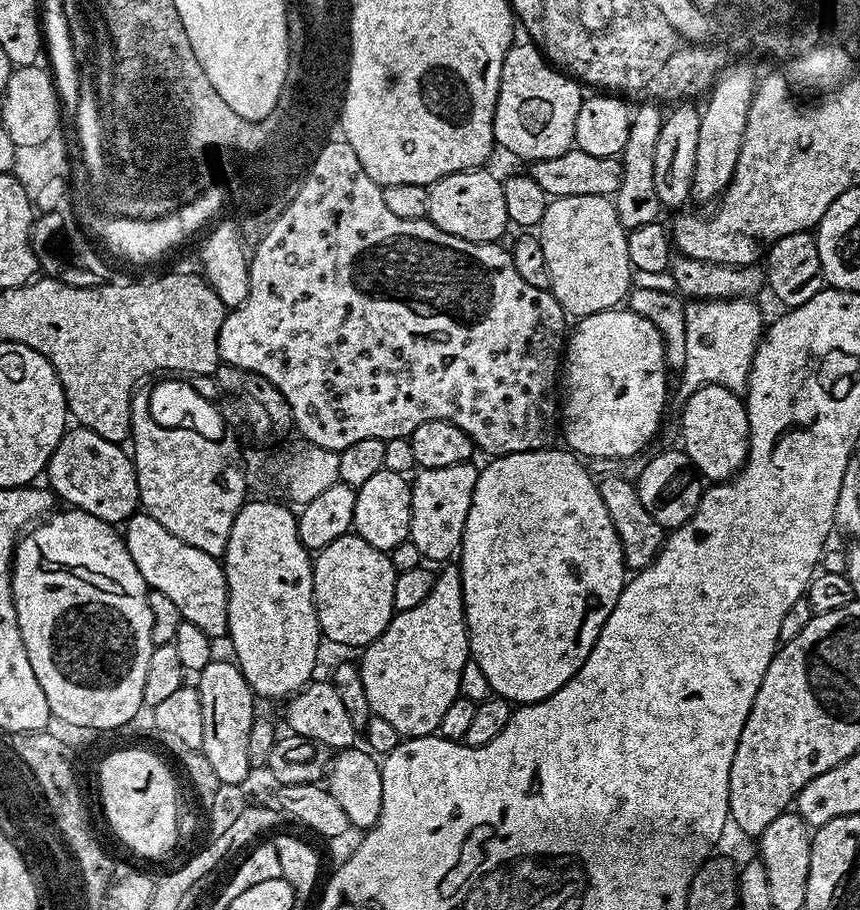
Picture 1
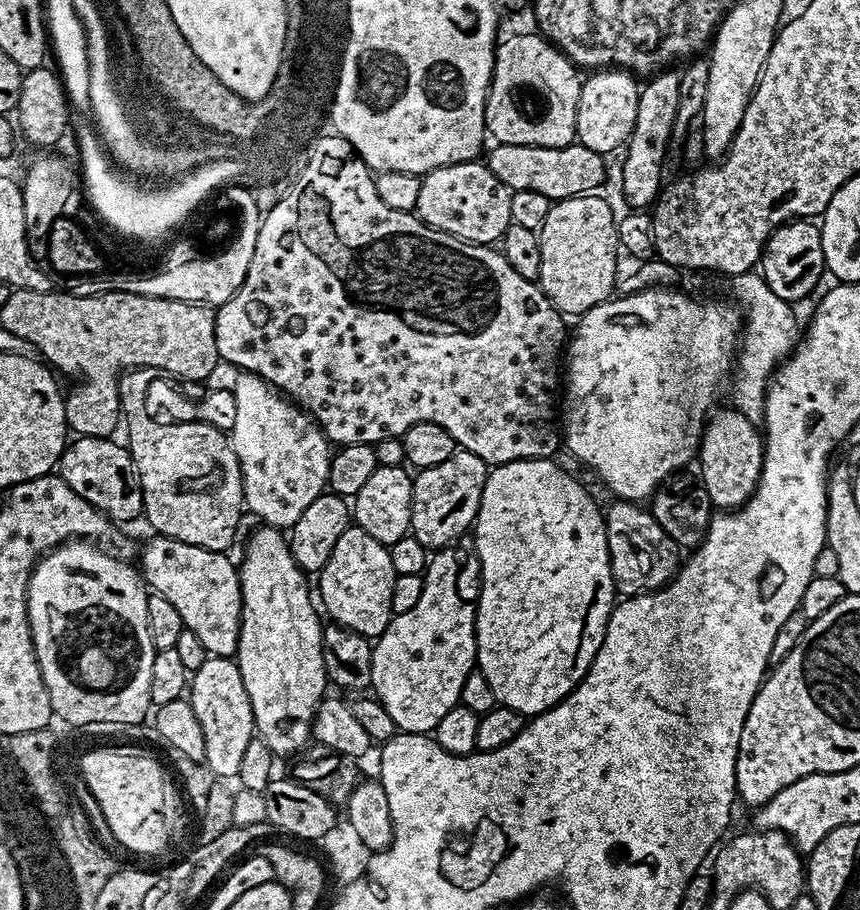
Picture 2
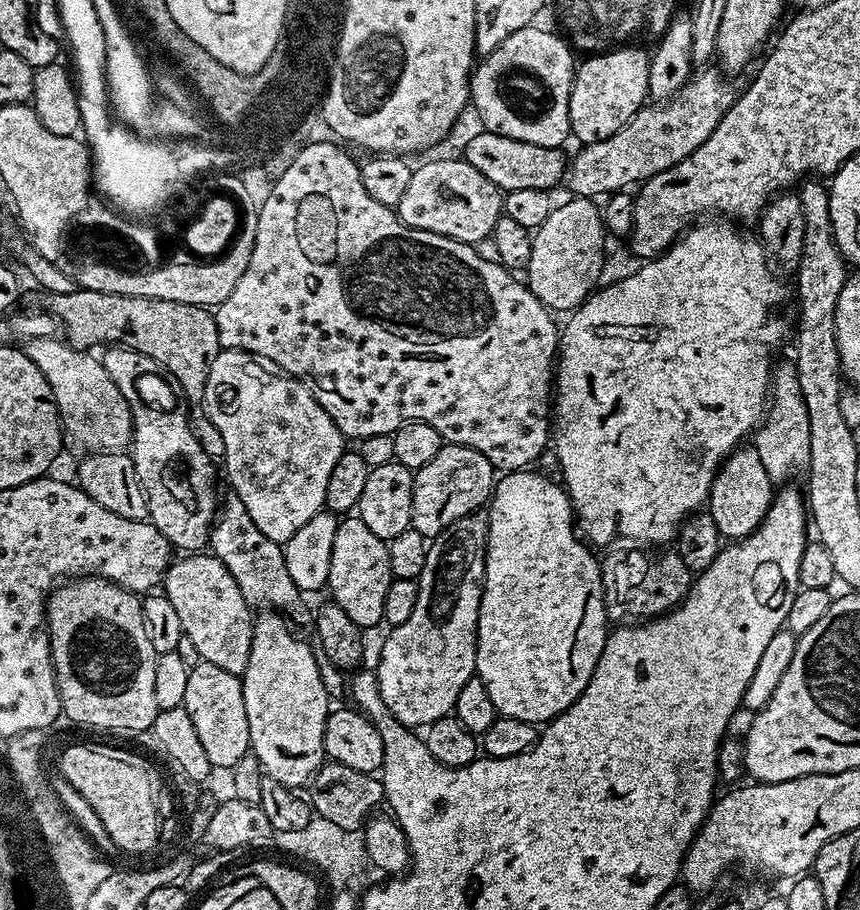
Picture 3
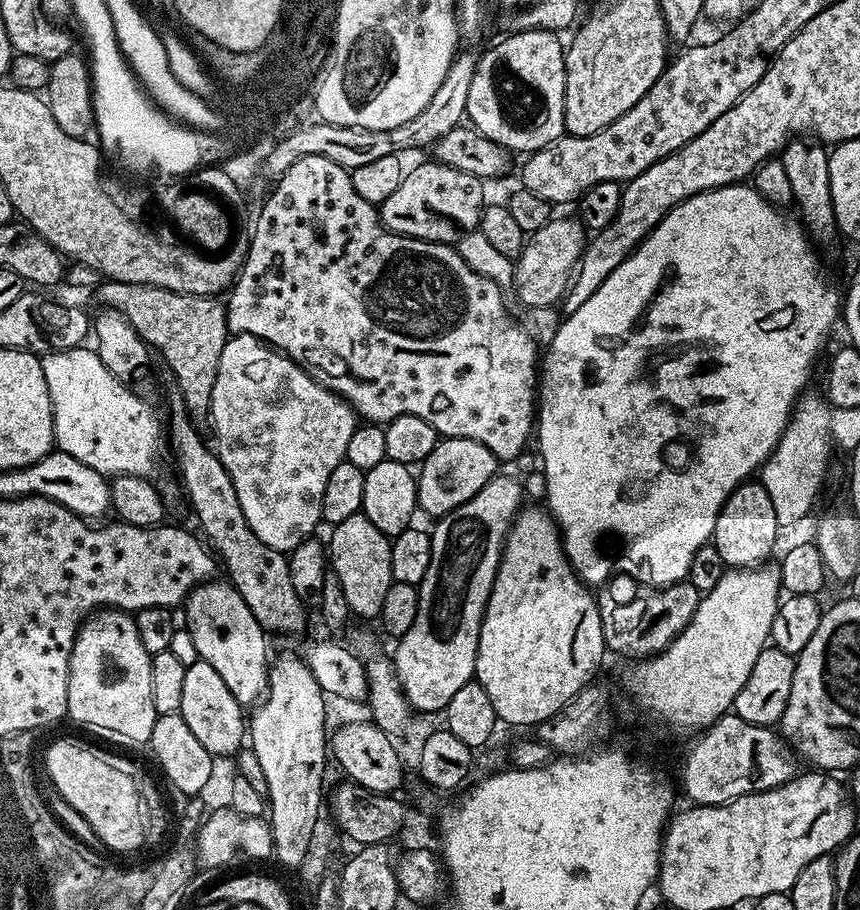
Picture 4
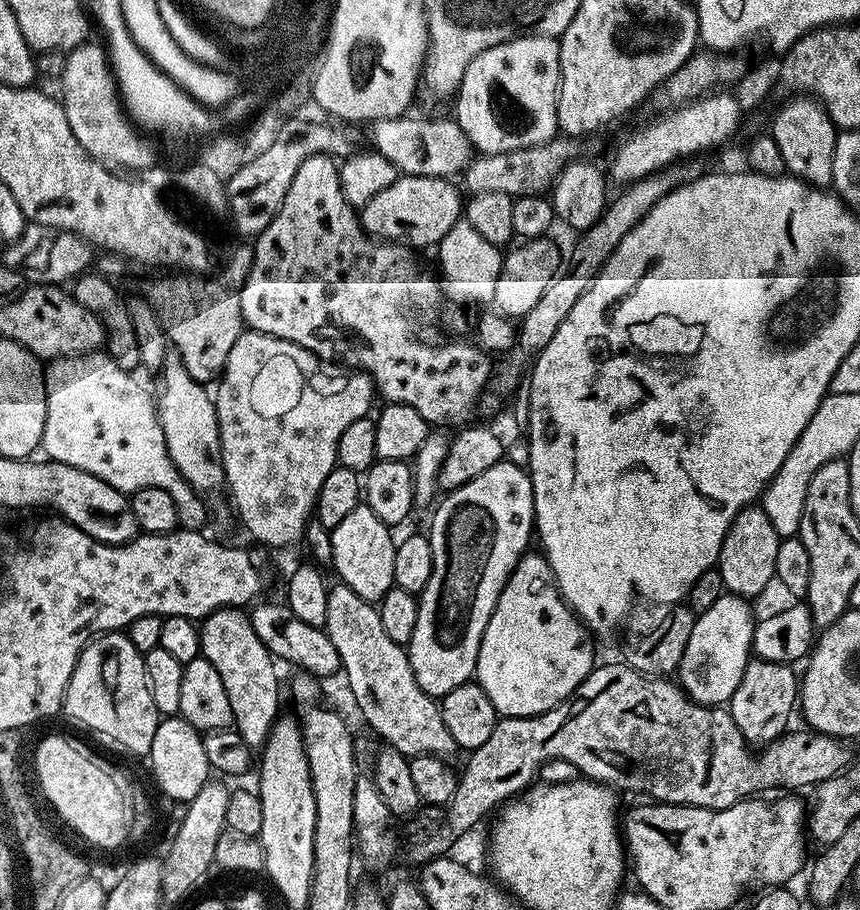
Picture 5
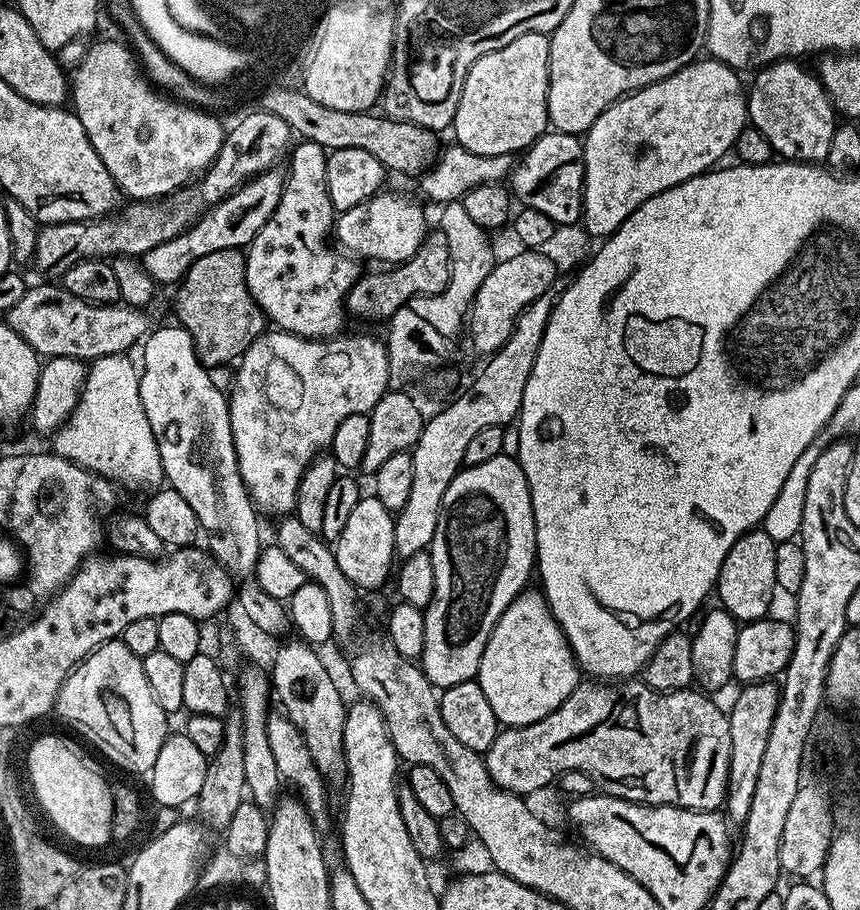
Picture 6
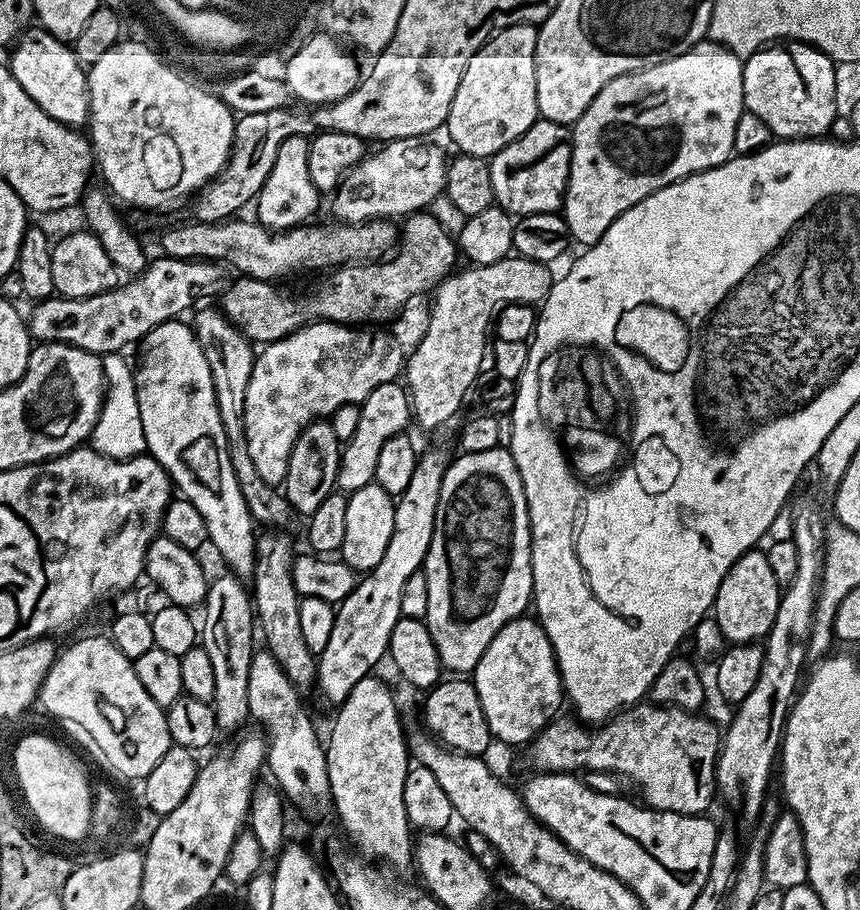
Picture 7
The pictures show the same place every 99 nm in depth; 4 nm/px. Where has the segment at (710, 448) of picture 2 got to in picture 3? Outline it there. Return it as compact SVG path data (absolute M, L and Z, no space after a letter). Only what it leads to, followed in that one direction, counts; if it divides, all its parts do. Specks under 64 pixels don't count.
M737 446L720 463L706 501L706 510L714 518L714 526L718 526L721 537L728 542L739 542L756 531L766 518L774 495L774 481L770 474L766 474L766 466L762 466L758 450L755 446L744 447Z

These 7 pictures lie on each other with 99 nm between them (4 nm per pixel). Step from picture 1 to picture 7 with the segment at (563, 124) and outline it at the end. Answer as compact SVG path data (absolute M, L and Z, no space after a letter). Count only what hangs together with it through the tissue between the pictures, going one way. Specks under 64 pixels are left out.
M519 24L496 33L487 40L462 74L450 114L446 133L465 156L491 158L514 142L538 119L536 97L536 33L535 24Z

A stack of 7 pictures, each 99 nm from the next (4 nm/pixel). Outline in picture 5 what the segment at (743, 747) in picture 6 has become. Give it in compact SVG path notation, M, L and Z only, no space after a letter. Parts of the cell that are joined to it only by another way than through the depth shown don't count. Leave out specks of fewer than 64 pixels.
M749 659L746 670L742 674L742 682L738 682L738 690L734 690L726 705L742 738L747 740L749 745L767 746L784 735L789 727L788 719L792 716L792 708L794 712L798 704L796 670L791 664Z

